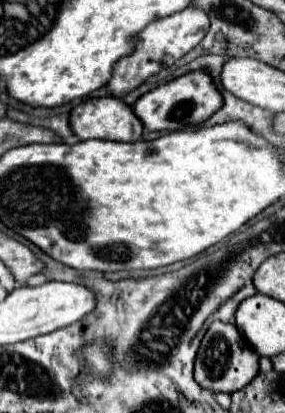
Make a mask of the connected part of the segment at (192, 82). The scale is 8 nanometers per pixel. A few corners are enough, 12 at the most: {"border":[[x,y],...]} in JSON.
{"border":[[196,69],[142,95],[150,131],[204,123],[224,99]]}

